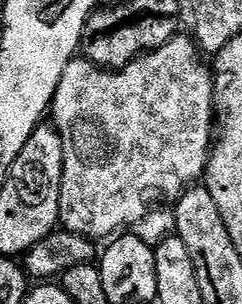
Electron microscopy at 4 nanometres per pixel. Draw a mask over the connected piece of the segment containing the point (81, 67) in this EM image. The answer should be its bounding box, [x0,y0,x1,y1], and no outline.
[50,35,214,239]

